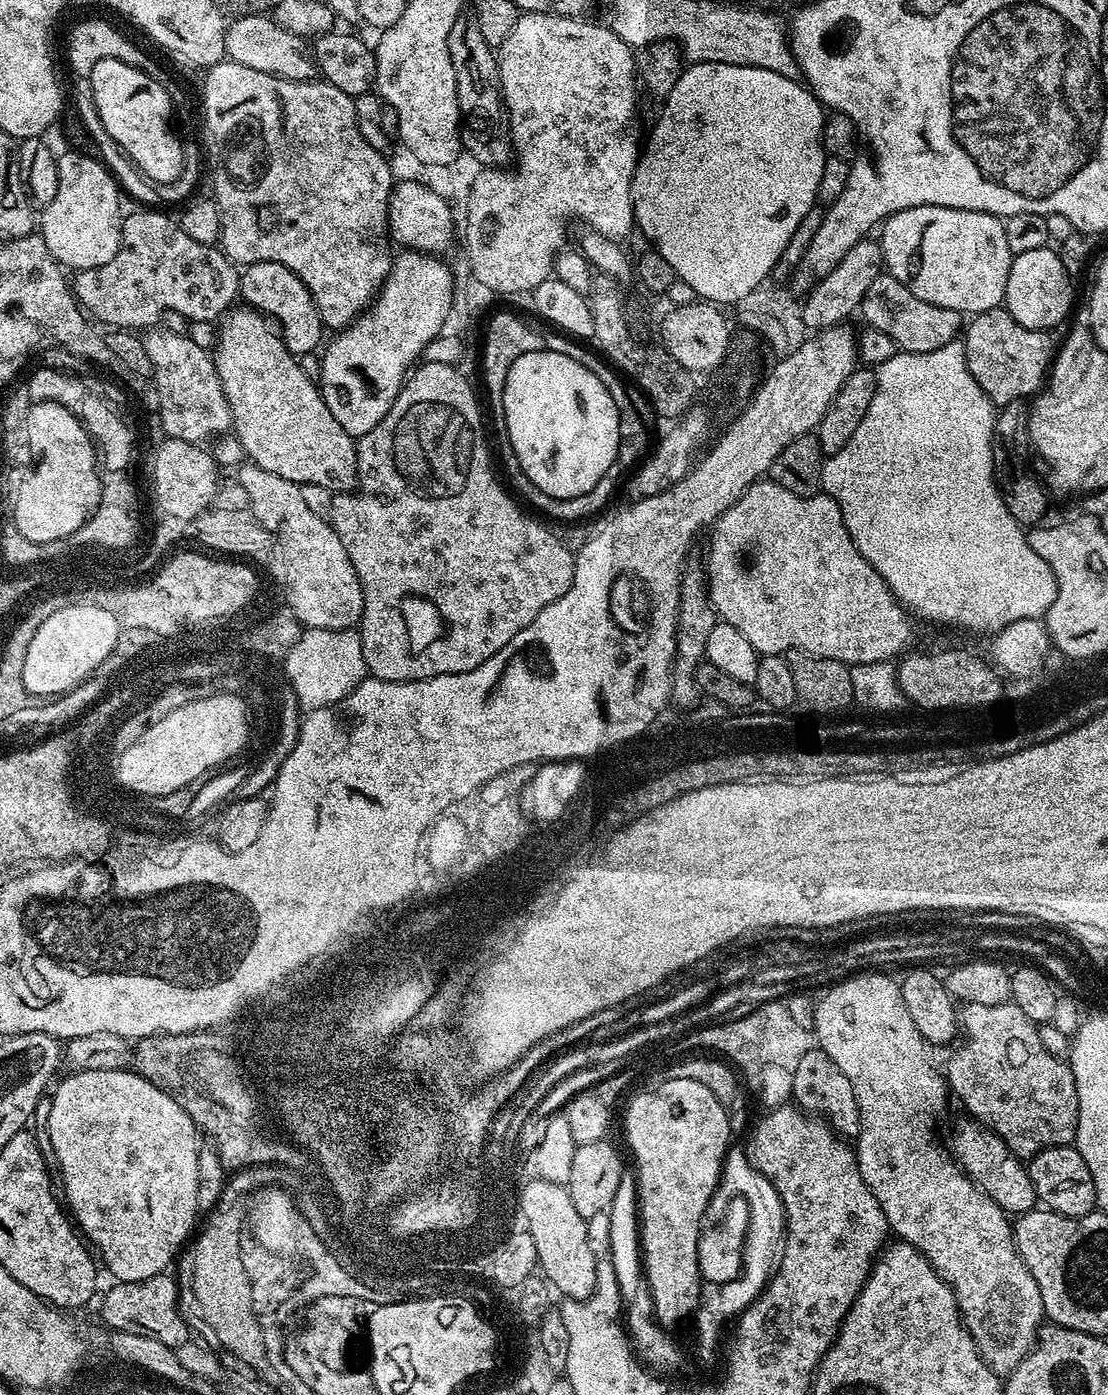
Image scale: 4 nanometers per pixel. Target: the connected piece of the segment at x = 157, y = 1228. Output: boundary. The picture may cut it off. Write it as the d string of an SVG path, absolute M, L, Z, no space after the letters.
M88 1070L88 1071L73 1071L70 1075L61 1082L60 1085L57 1083L55 1085L54 1091L50 1096L50 1118L48 1119L48 1125L50 1126L50 1142L54 1142L54 1154L58 1158L58 1174L61 1178L64 1179L64 1186L62 1189L63 1195L68 1195L68 1204L67 1207L70 1209L70 1216L73 1221L78 1225L79 1231L83 1233L86 1237L87 1243L91 1245L93 1249L98 1253L100 1251L99 1259L102 1261L104 1259L104 1264L108 1267L108 1272L115 1278L117 1281L125 1280L126 1282L138 1282L142 1278L150 1278L151 1276L156 1276L159 1272L165 1271L169 1266L168 1263L176 1256L176 1251L184 1244L184 1239L188 1235L191 1237L192 1232L192 1223L196 1220L196 1215L198 1215L198 1209L196 1203L198 1202L198 1184L199 1184L199 1168L202 1163L202 1157L200 1157L200 1144L196 1141L196 1135L198 1135L198 1129L194 1121L192 1121L192 1116L189 1114L187 1108L184 1107L183 1103L171 1091L164 1091L159 1088L158 1085L154 1085L151 1081L147 1080L146 1077L142 1076L139 1071L136 1070Z

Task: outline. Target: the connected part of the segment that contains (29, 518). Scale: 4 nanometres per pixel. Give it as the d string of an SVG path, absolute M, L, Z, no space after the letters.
M37 400L28 413L32 418L28 420L28 431L32 436L32 449L40 456L40 468L36 468L24 488L20 488L20 504L14 506L14 522L23 538L52 544L55 539L73 535L95 511L101 489L98 452L88 429L66 406Z

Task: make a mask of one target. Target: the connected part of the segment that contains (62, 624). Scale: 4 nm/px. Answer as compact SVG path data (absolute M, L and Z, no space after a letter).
M68 604L50 612L38 626L30 650L26 650L26 666L22 670L26 690L34 698L55 698L61 692L69 692L93 675L107 656L109 659L113 655L121 629L116 616L99 604Z

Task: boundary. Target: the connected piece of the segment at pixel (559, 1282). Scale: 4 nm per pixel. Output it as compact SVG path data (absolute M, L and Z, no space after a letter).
M534 1182L532 1188L520 1190L519 1202L524 1205L526 1218L530 1218L530 1234L534 1238L534 1250L538 1261L539 1271L548 1275L547 1283L557 1288L562 1295L568 1296L569 1301L579 1302L592 1293L593 1284L596 1281L596 1261L598 1259L590 1250L588 1241L588 1221L574 1210L574 1202L570 1202L570 1194L567 1187L562 1184L550 1182Z

